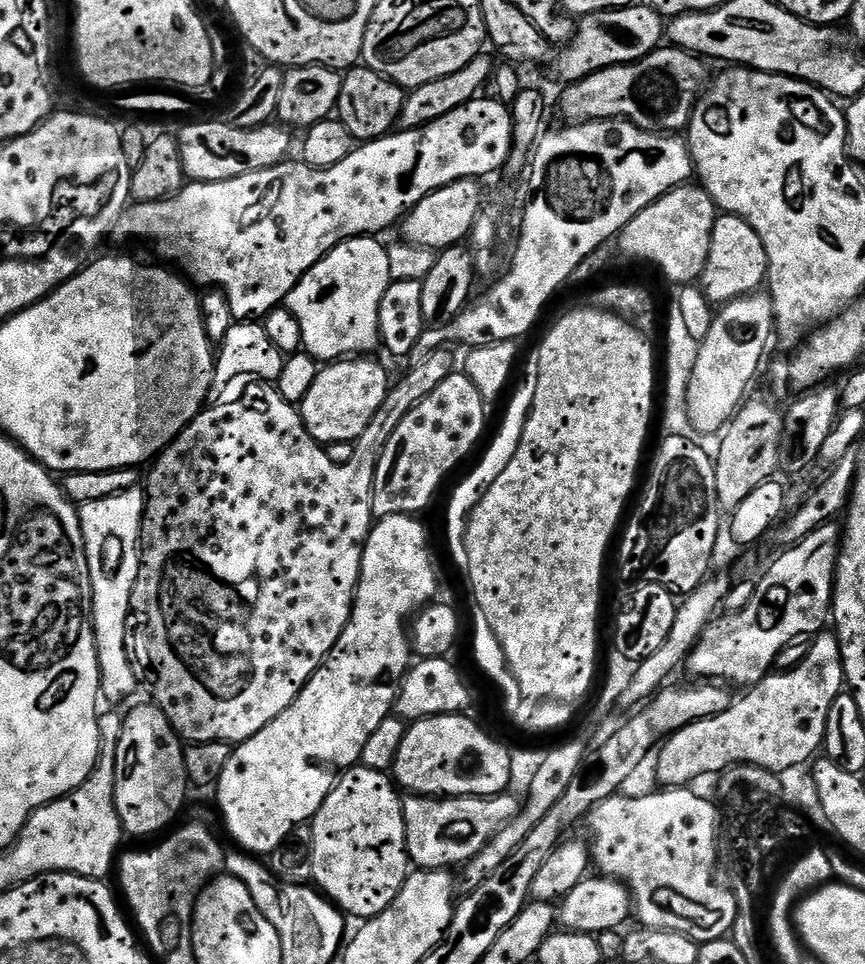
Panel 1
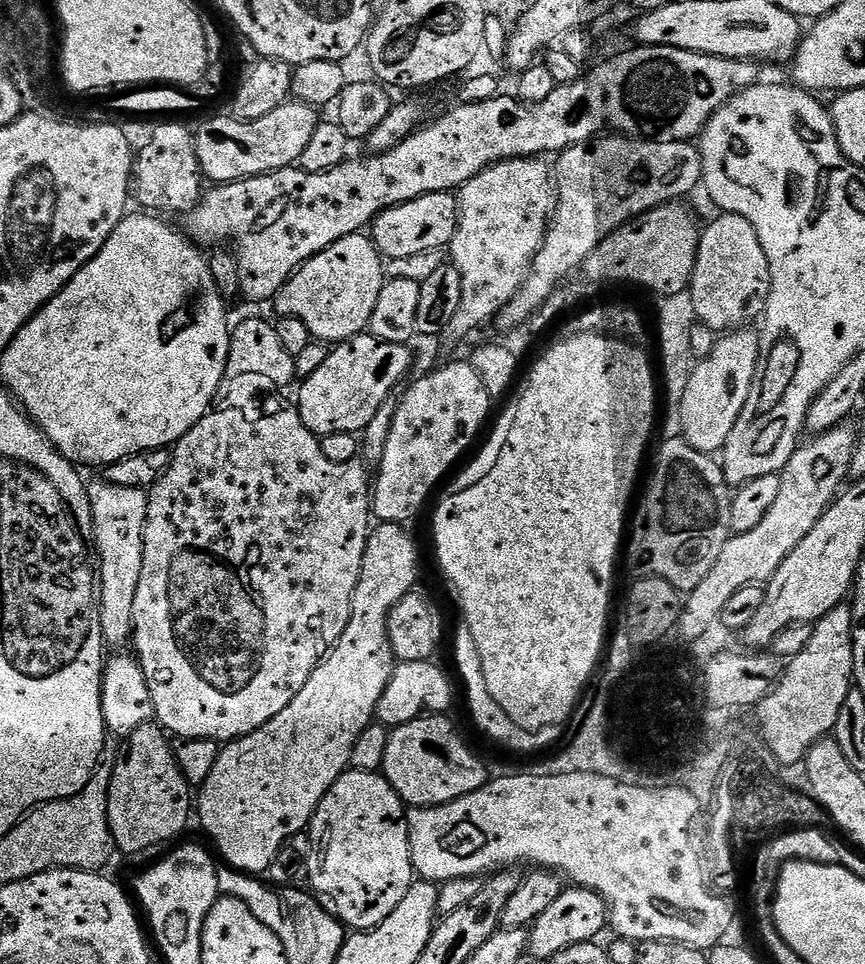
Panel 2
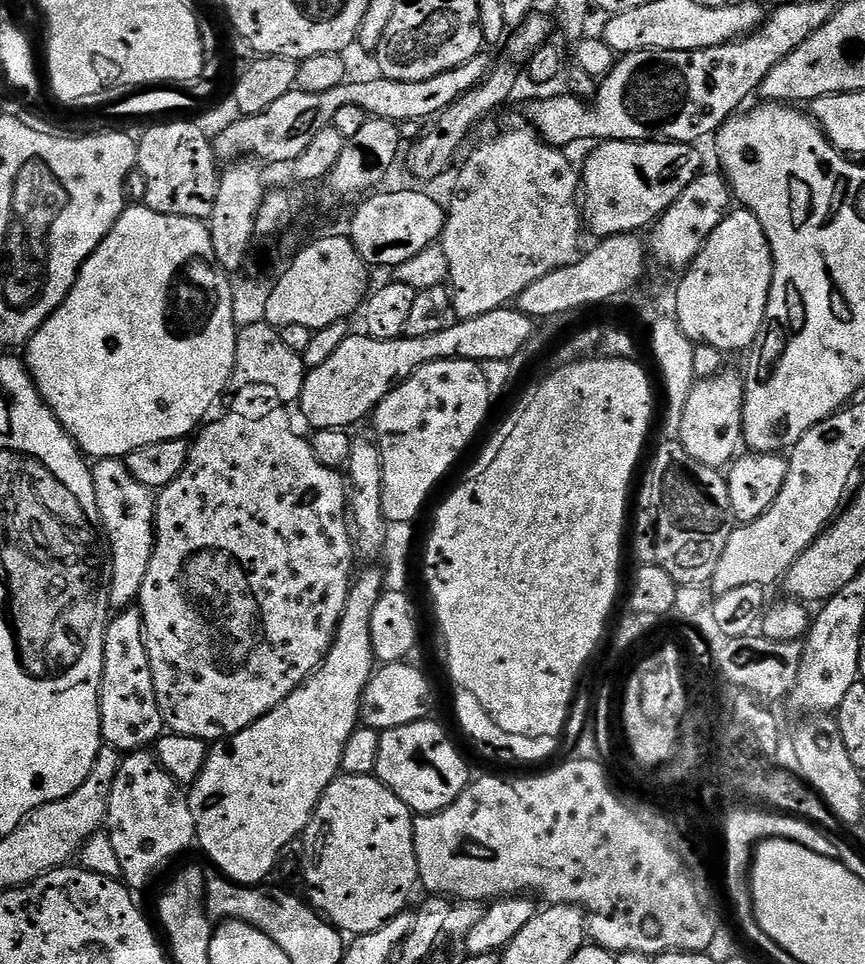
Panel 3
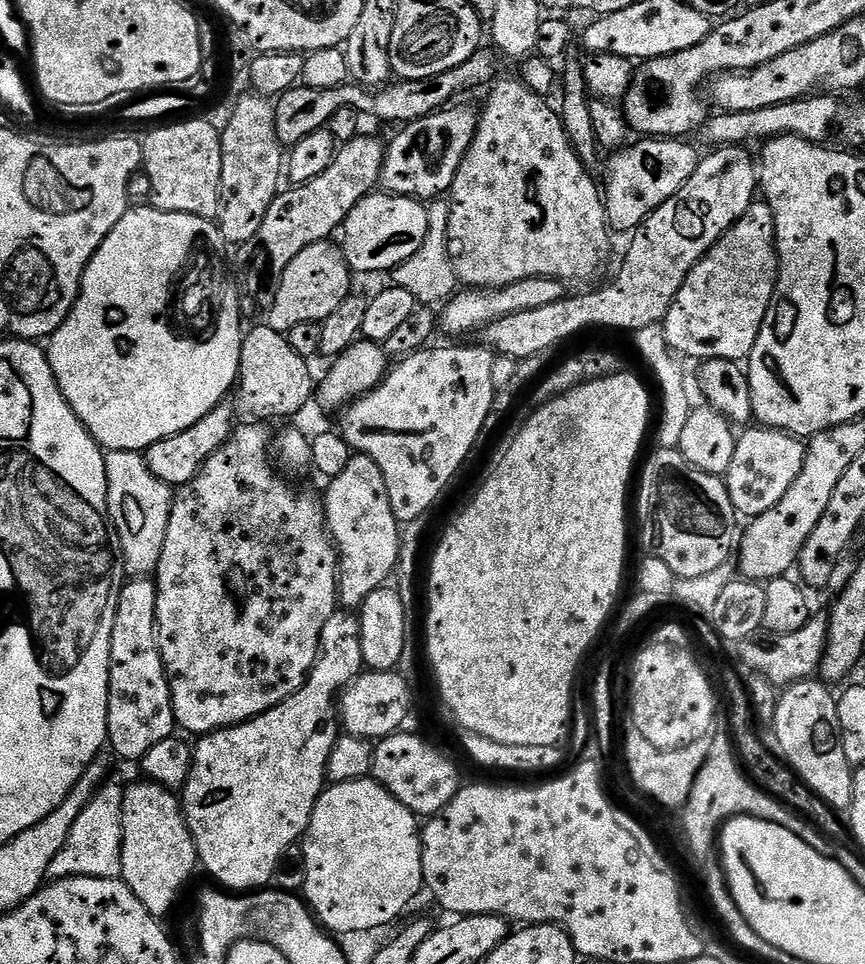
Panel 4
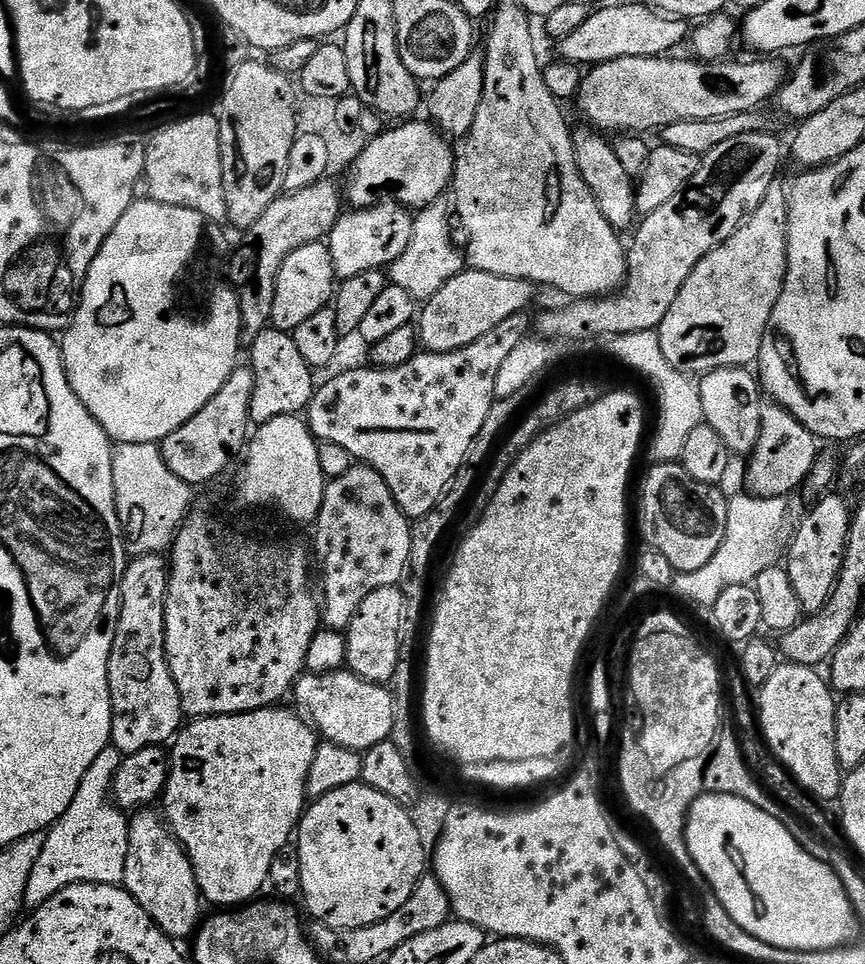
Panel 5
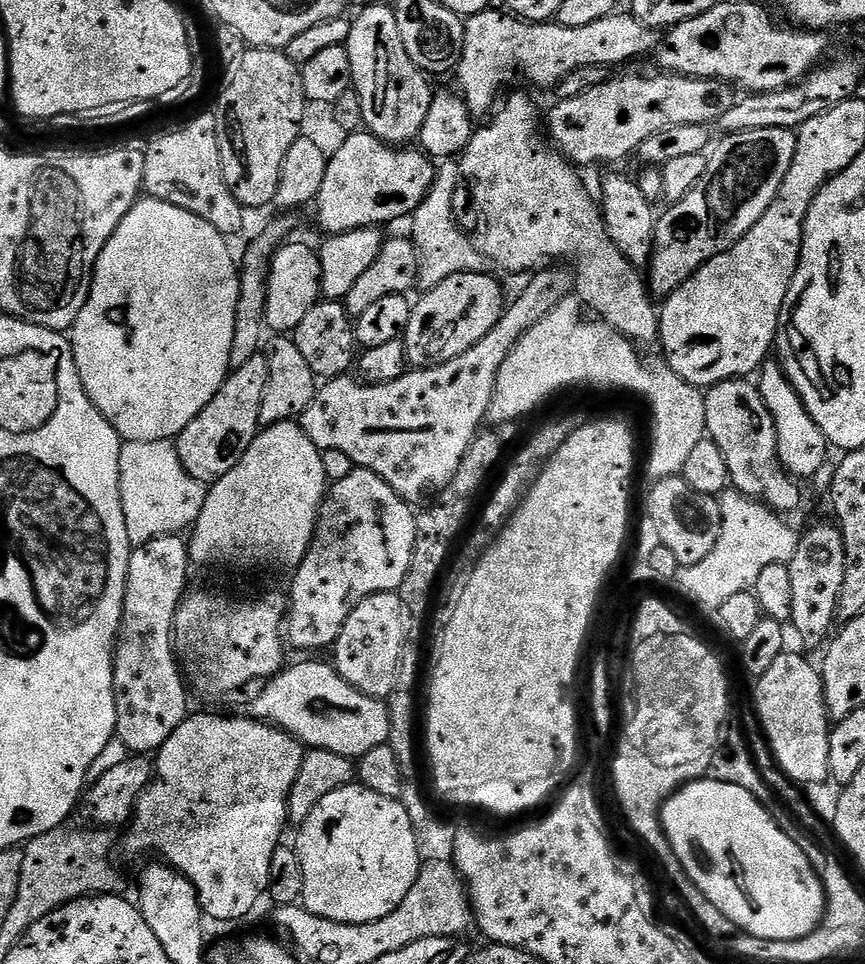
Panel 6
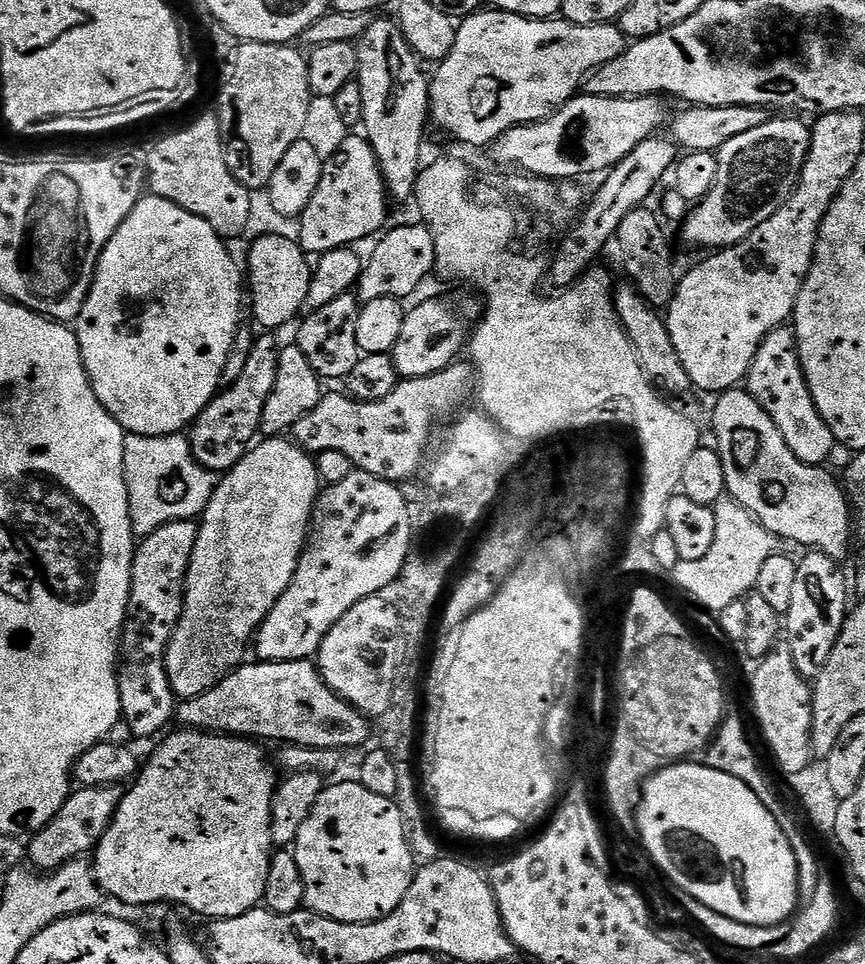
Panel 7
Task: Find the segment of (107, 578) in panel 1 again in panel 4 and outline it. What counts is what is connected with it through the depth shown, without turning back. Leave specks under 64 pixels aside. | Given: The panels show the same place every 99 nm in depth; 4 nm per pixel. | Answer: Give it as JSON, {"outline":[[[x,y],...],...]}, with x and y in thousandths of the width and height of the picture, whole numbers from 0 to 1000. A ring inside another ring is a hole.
{"outline":[[[150,467],[121,468],[123,500],[125,501],[125,537],[139,560],[139,572],[143,582],[143,591],[149,599],[176,598],[180,585],[187,579],[187,566],[192,562],[192,546],[197,541],[200,507],[192,500],[173,492],[170,476],[163,470]]]}

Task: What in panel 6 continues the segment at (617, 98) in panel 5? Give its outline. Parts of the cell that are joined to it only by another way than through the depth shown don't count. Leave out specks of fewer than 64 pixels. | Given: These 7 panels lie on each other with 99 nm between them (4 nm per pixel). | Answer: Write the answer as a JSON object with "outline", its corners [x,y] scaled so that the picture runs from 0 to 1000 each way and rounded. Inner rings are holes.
{"outline":[[[709,78],[677,93],[677,98],[668,98],[668,102],[643,106],[638,117],[631,120],[631,137],[637,148],[666,172],[689,170],[692,166],[721,166],[739,156],[751,139],[761,139],[770,131],[830,127],[853,103],[852,92],[837,83],[762,78]]]}

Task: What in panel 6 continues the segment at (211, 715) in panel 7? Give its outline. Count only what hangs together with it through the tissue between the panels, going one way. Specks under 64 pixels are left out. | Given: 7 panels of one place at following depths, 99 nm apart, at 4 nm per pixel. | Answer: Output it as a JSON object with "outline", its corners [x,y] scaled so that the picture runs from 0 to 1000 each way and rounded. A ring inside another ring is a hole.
{"outline":[[[351,685],[339,693],[329,692],[302,714],[305,715],[291,726],[290,742],[336,759],[356,776],[376,776],[386,778],[386,782],[415,786],[449,771],[451,741],[447,729],[405,712],[383,688]]]}

